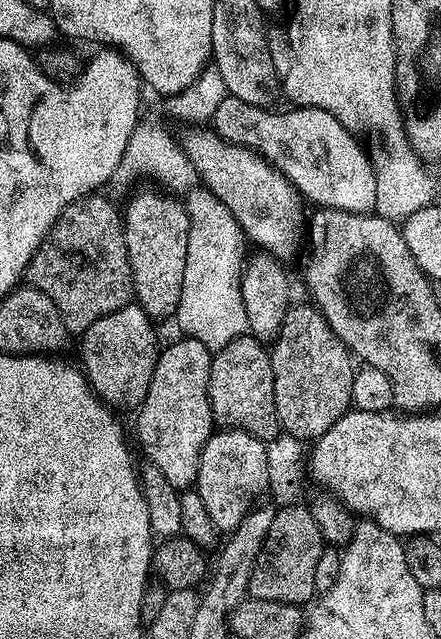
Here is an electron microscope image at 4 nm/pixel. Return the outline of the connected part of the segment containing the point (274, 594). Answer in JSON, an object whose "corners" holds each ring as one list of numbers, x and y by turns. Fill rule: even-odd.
{"corners":[[307,505,279,507,274,516,274,524,270,524,270,532,250,572,247,597,278,600,295,606,308,601,311,603,317,597,314,588,314,571,318,564,318,556,322,556,325,545,318,523,311,516]]}

